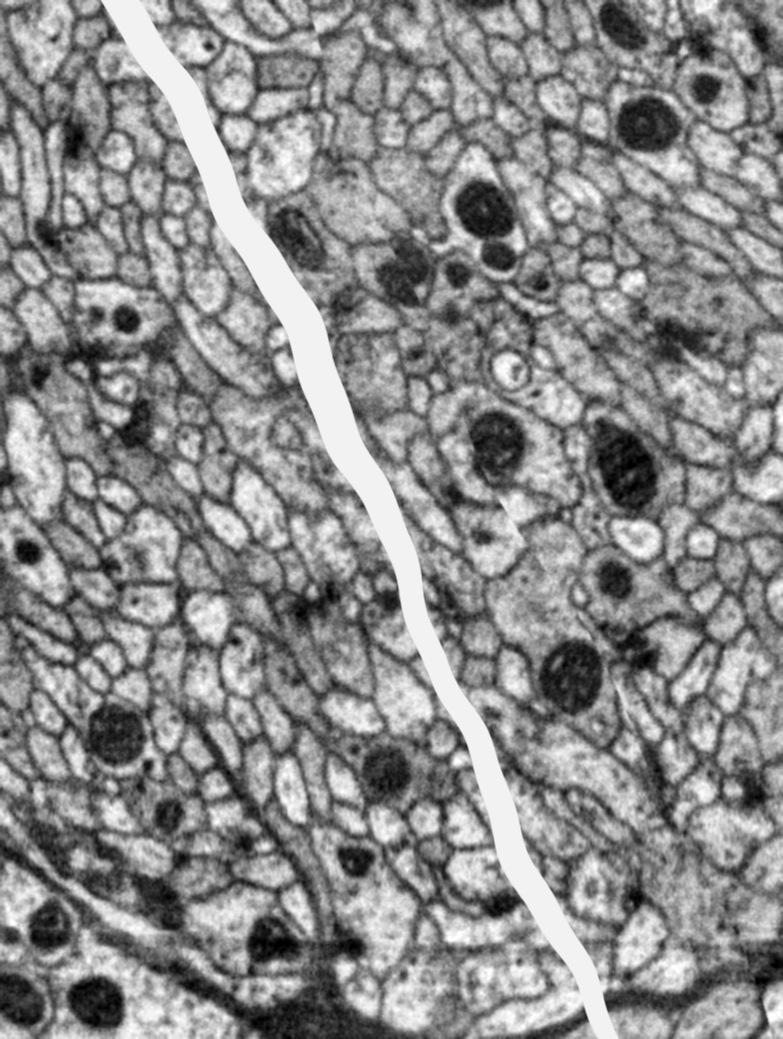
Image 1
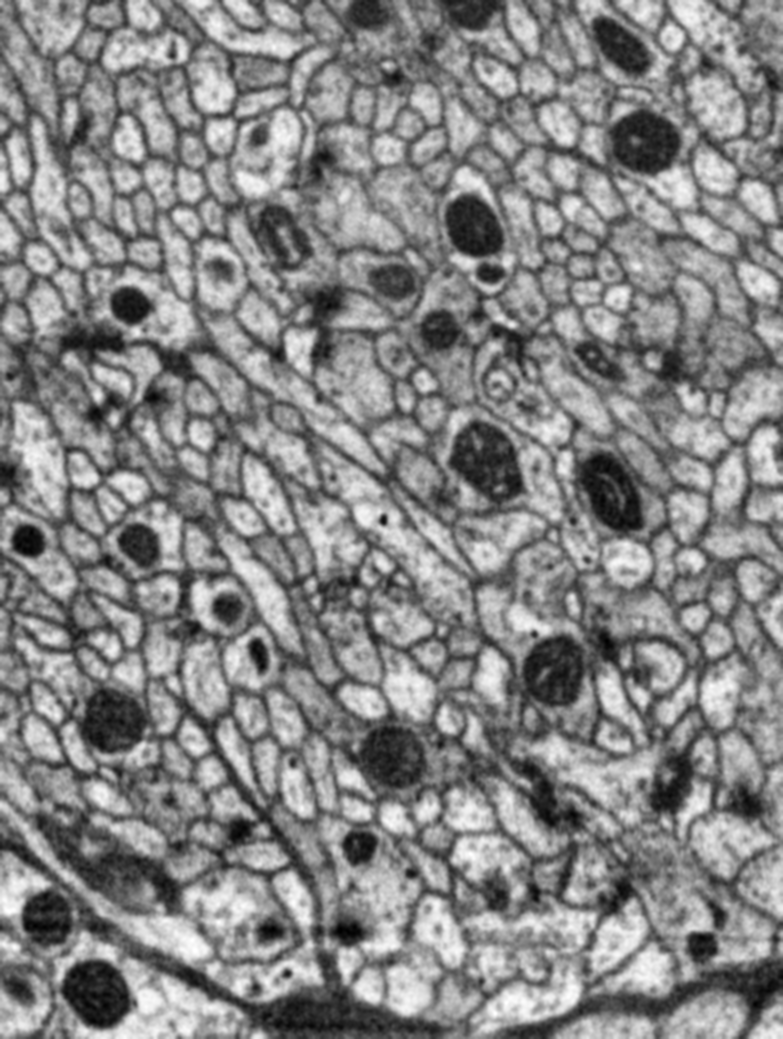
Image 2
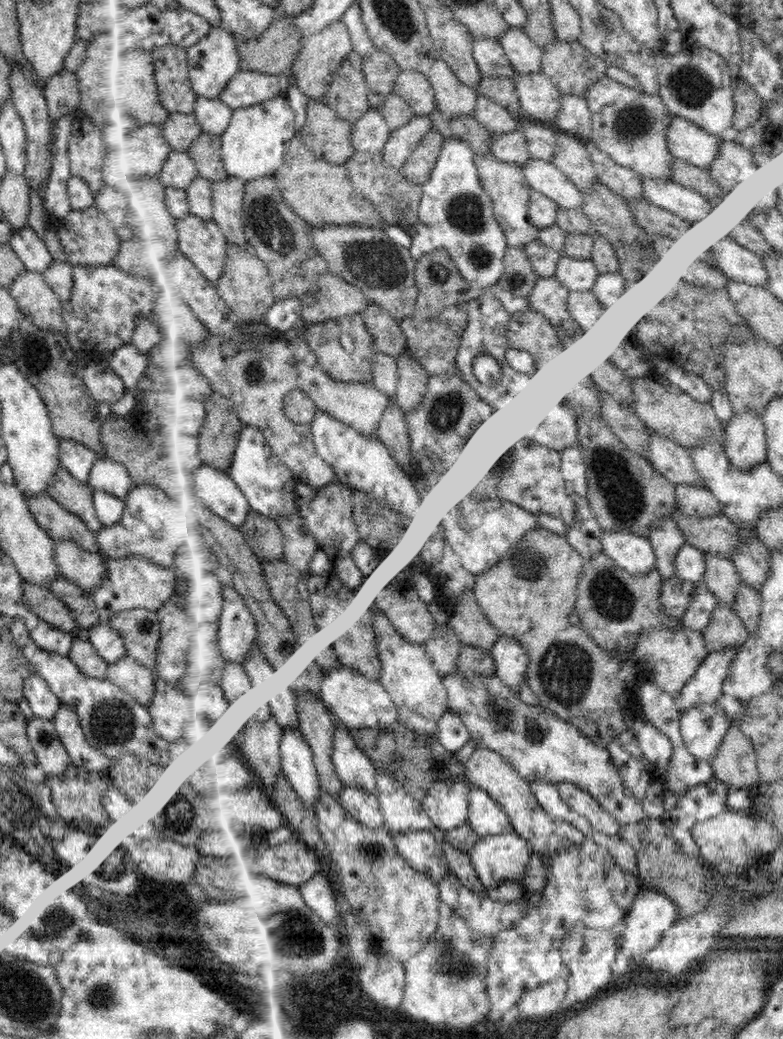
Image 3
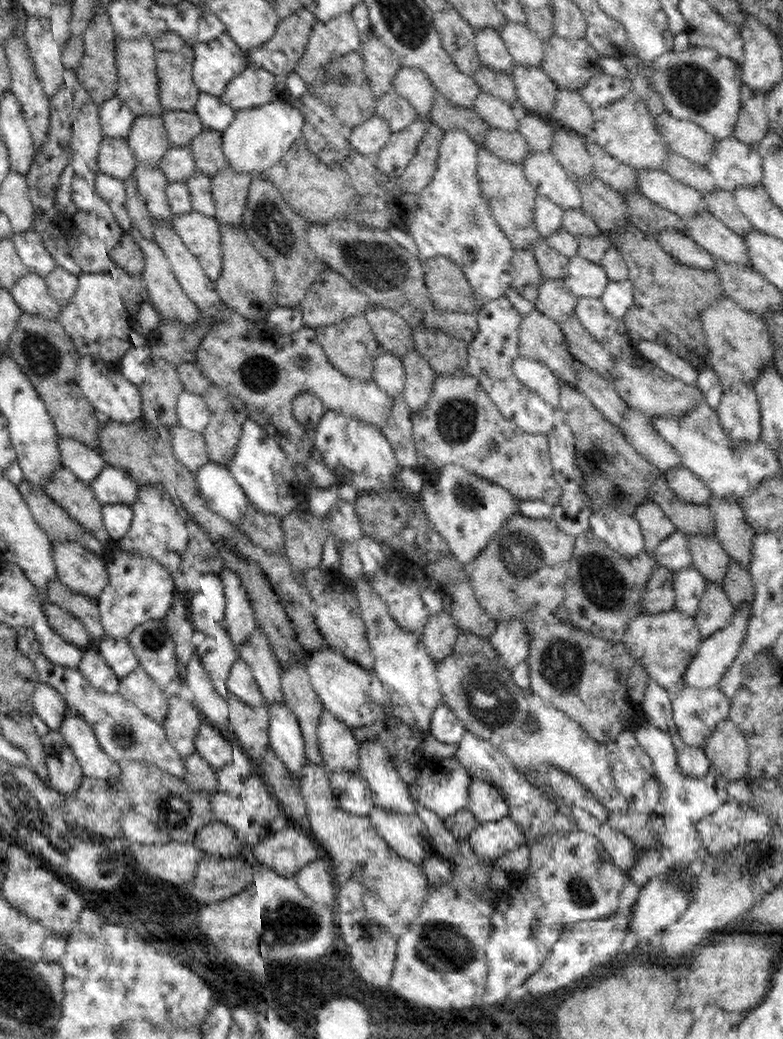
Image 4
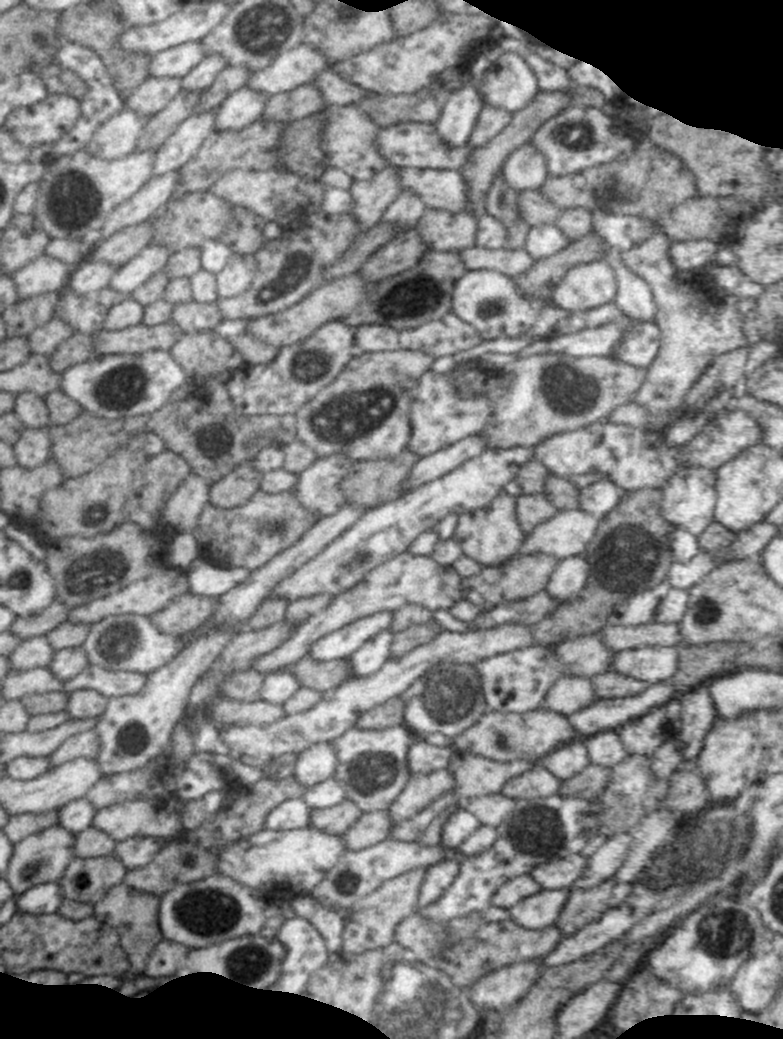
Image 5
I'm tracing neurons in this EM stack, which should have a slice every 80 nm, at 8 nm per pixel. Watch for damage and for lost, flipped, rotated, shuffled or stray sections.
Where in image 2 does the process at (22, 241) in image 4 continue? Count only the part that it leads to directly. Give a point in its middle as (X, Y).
(40, 259)

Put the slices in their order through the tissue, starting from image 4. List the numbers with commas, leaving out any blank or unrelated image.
4, 3, 1, 2, 5

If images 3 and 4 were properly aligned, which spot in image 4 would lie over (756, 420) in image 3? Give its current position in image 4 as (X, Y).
(747, 408)

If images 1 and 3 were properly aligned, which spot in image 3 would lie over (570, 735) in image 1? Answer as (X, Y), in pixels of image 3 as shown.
(561, 731)

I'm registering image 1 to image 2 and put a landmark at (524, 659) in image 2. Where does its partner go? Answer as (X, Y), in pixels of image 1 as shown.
(538, 664)

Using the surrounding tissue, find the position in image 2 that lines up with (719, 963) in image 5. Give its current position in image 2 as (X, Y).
(15, 922)

